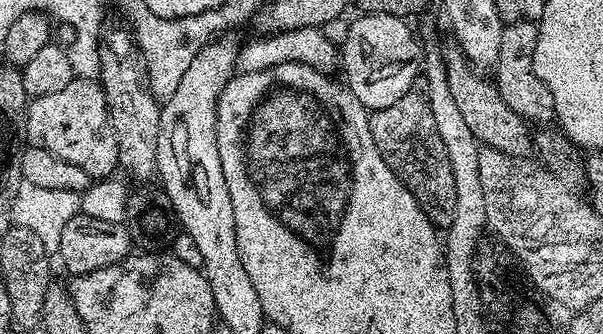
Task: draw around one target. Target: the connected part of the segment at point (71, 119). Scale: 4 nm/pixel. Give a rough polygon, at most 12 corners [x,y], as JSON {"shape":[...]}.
{"shape":[[74,76],[32,98],[24,136],[91,179],[118,168],[105,93]]}

